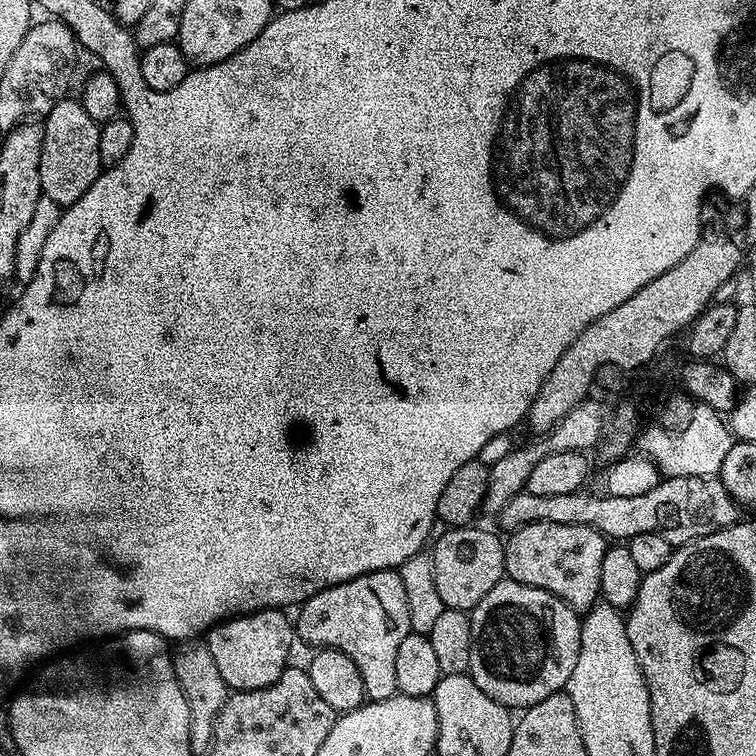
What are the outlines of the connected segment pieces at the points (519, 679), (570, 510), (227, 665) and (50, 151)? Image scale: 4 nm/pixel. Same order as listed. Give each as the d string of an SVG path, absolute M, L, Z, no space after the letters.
M505 578L472 609L470 619L472 645L467 675L472 677L478 690L490 694L494 702L509 710L523 710L566 688L567 679L578 661L581 626L581 617L573 608L566 606L566 602L546 590Z
M716 476L704 477L674 477L661 479L654 490L646 490L646 494L634 494L634 498L618 498L607 494L591 496L588 490L581 490L574 494L530 494L528 491L514 494L510 502L498 513L498 520L505 528L505 533L517 532L522 526L528 526L534 522L558 522L558 526L590 526L601 532L604 537L612 542L627 542L638 534L658 534L666 538L674 546L689 544L706 534L714 534L723 528L729 528L737 523L742 516L741 505L737 504L726 486Z
M263 608L261 612L249 612L222 620L208 629L206 643L210 655L222 673L222 682L226 682L232 692L262 690L278 682L284 669L289 667L294 624L284 612L287 611L280 608Z
M74 98L58 101L43 117L42 166L40 167L40 190L46 198L54 198L61 206L76 204L90 186L100 177L102 165L98 154L100 124Z

